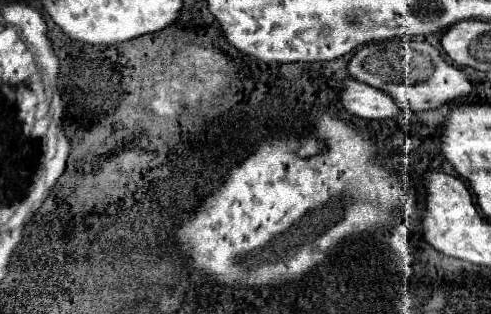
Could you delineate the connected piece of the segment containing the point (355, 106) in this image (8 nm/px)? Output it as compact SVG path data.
M343 79L339 101L347 113L361 119L389 119L403 111L383 91L357 83L355 79Z

